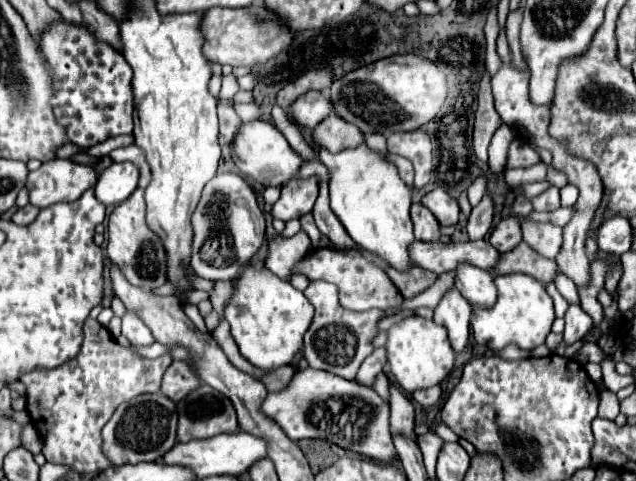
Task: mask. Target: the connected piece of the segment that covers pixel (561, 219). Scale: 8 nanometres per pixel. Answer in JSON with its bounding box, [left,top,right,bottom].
[529,207,575,227]

